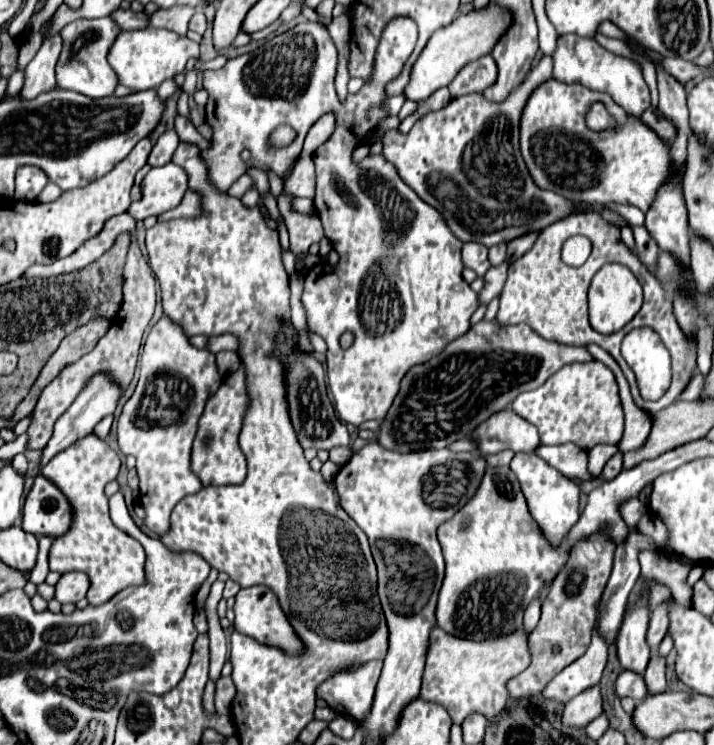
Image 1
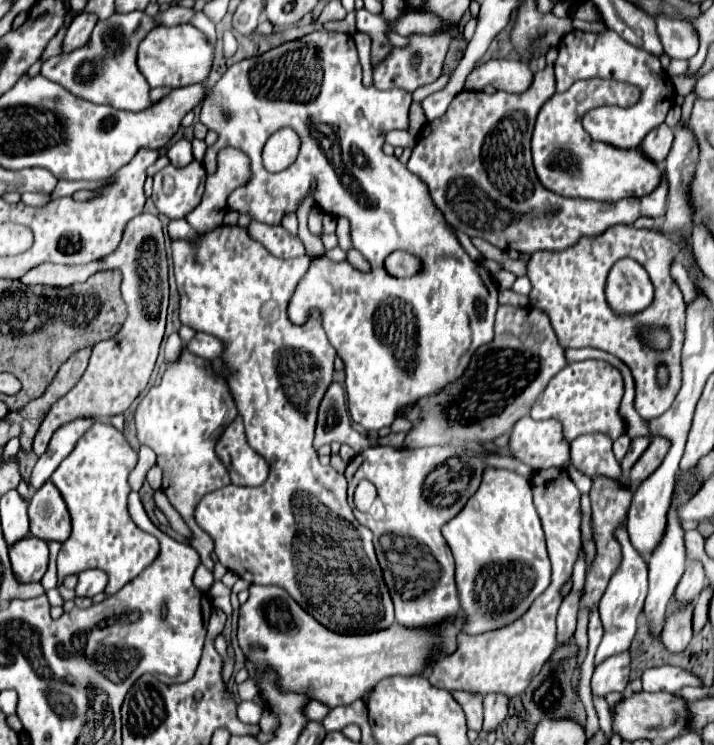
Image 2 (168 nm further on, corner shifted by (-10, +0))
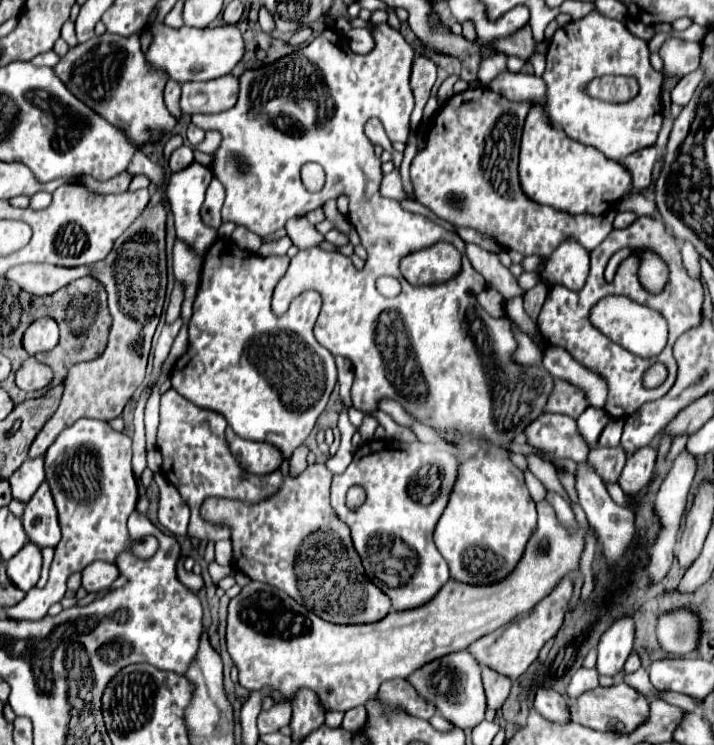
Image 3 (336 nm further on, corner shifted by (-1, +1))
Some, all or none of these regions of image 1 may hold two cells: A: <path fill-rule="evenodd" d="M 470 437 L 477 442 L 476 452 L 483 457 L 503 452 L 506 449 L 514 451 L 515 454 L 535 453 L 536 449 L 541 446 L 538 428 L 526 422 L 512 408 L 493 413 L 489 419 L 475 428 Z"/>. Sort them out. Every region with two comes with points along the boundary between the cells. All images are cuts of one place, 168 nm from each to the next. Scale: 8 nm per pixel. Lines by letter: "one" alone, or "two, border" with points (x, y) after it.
A: one

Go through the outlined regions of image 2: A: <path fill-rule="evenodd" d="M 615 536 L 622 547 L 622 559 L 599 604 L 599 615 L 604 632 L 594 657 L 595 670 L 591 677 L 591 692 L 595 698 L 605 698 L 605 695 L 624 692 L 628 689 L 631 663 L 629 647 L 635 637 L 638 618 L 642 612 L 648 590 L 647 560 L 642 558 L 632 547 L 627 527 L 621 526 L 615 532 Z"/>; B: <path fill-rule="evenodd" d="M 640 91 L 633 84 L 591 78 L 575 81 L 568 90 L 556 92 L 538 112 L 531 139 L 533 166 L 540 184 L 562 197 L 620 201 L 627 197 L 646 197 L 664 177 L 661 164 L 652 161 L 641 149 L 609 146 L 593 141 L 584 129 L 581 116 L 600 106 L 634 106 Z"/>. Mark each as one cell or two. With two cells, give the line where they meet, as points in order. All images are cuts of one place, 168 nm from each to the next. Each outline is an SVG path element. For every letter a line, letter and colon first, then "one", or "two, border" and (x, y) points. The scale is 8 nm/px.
A: two, border (628, 651), (624, 650), (614, 654), (595, 666)
B: one

